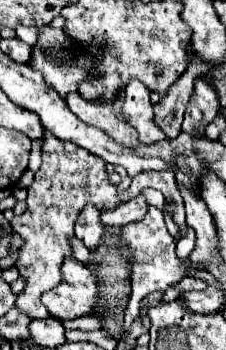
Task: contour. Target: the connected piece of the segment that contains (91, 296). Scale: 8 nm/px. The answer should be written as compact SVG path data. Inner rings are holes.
M67 258L63 262L63 282L41 296L49 314L59 320L73 320L99 310L99 282L89 266Z

